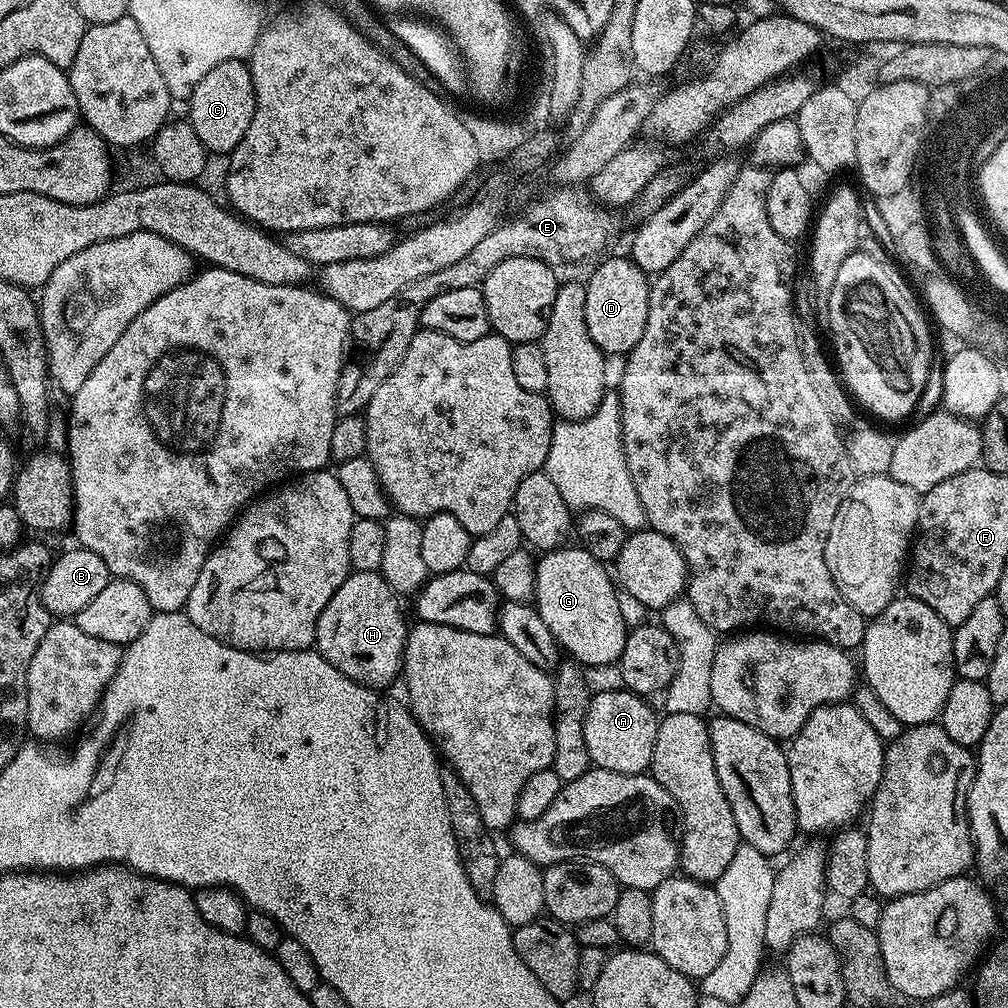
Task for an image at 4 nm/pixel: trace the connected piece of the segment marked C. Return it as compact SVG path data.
M227 60L214 66L214 70L210 70L210 74L206 74L206 78L198 82L198 86L194 86L186 107L186 119L205 149L209 153L230 154L238 146L238 142L242 142L246 130L250 130L250 122L256 113L251 67L243 60Z

